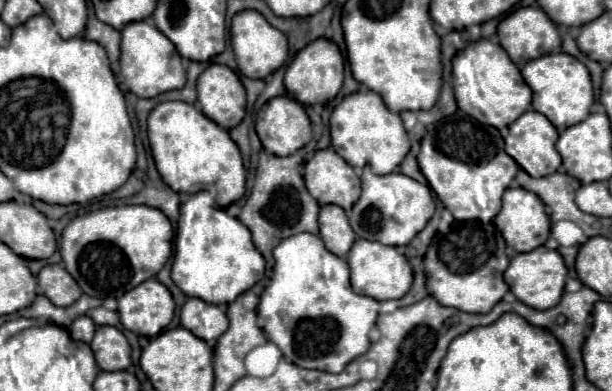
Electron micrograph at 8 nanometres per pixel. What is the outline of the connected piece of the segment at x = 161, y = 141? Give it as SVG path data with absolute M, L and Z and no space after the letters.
M167 101L159 103L149 119L147 119L147 133L149 133L149 145L155 159L155 165L163 177L163 181L177 193L197 193L199 189L209 191L215 197L215 203L219 207L227 207L233 201L241 199L245 193L245 169L239 155L237 145L231 141L229 133L223 127L217 127L211 119L205 119L201 111L195 105L181 103L181 101Z

